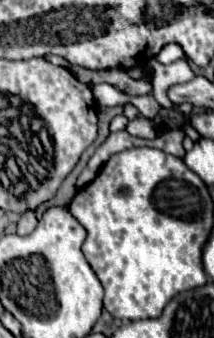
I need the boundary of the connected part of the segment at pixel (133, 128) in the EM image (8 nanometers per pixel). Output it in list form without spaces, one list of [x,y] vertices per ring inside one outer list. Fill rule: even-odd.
[[[136,118],[136,120],[128,122],[126,132],[130,132],[132,136],[140,136],[140,138],[156,138],[160,134],[156,130],[156,126],[152,124],[152,120],[148,120],[148,118]]]

